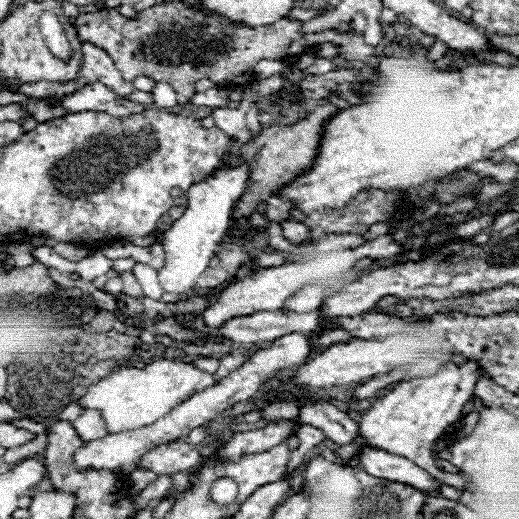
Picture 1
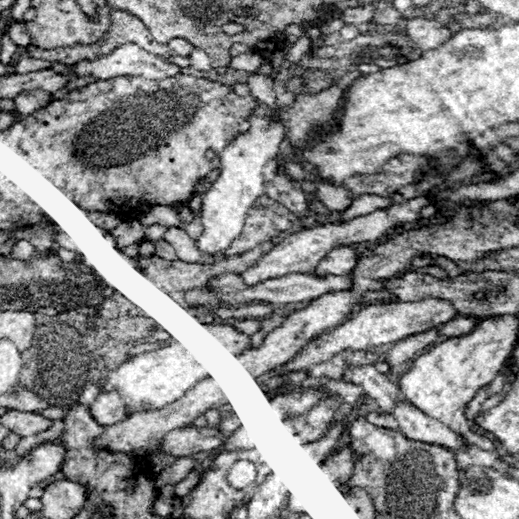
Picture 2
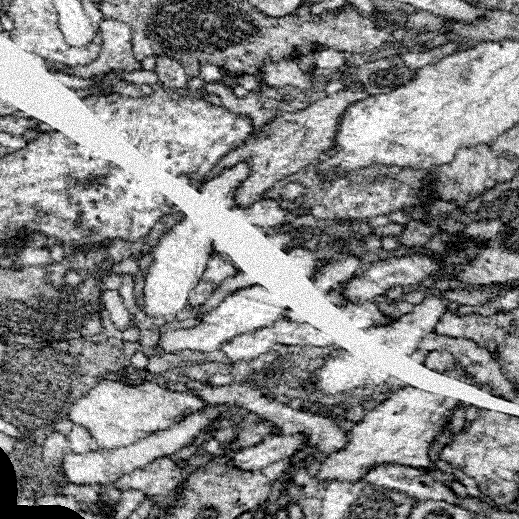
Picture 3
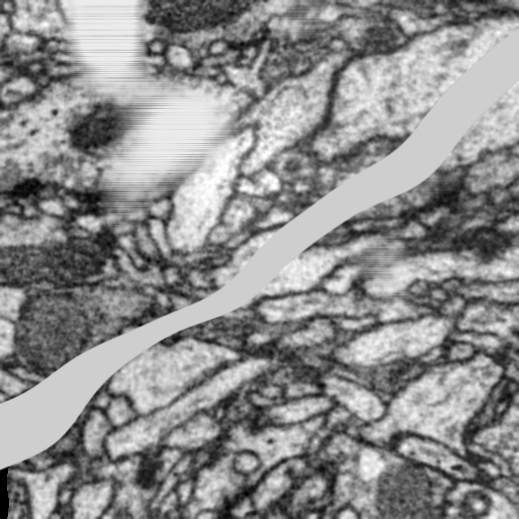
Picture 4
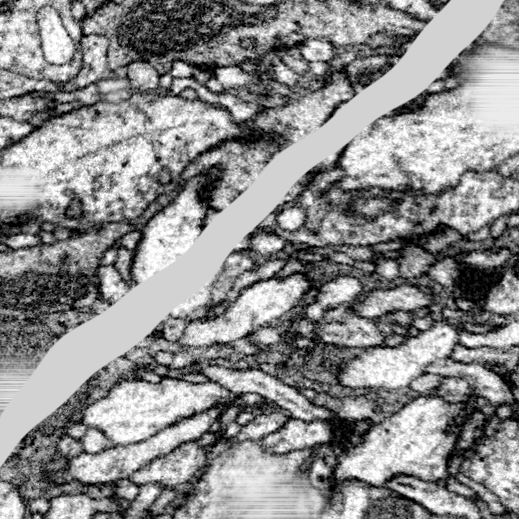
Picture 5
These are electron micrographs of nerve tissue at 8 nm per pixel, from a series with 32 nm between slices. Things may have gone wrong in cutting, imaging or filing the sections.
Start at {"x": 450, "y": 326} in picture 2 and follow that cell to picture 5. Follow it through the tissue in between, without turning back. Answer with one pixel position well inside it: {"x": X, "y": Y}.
{"x": 453, "y": 391}

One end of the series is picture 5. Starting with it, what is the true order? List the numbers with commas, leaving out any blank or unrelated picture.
5, 3, 4, 1, 2

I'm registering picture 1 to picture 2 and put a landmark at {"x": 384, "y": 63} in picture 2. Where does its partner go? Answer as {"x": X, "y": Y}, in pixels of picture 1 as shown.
{"x": 354, "y": 99}

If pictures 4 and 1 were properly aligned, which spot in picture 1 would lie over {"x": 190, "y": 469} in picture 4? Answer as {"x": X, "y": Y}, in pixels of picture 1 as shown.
{"x": 164, "y": 493}

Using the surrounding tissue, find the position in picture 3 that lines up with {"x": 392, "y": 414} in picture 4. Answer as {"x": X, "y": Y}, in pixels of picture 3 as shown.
{"x": 356, "y": 443}

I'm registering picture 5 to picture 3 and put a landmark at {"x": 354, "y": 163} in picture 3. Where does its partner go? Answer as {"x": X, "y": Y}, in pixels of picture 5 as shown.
{"x": 352, "y": 190}

